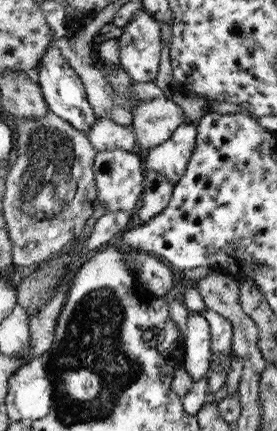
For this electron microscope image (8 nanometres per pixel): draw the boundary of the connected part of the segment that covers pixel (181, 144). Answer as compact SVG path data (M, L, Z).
M197 121L179 125L171 139L149 150L145 167L166 175L173 185L183 177L197 137Z

